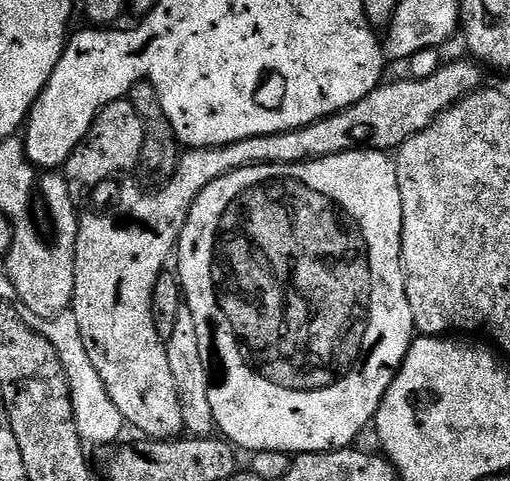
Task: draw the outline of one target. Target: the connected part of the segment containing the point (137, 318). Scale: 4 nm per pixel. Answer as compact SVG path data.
M466 60L451 61L448 65L446 62L433 75L411 79L415 81L395 81L392 85L387 85L388 83L380 84L379 88L374 89L370 95L358 101L356 105L350 105L348 109L343 109L339 113L325 118L324 121L314 121L313 124L306 125L304 129L294 129L289 133L274 133L265 137L254 137L253 139L238 141L232 145L222 145L216 149L192 149L184 152L179 158L179 166L175 174L171 176L171 180L159 187L156 193L146 193L139 185L123 185L119 189L119 202L115 205L115 217L111 213L91 213L88 217L86 215L80 216L77 243L75 244L75 286L73 287L70 312L74 313L77 319L77 327L81 331L81 343L85 343L85 352L89 354L89 363L93 363L93 367L97 367L97 375L101 375L101 383L105 383L105 391L109 391L109 399L113 399L113 403L117 403L117 411L121 411L124 422L130 428L132 425L137 432L144 433L142 435L144 438L153 441L170 441L178 438L184 432L183 420L181 419L181 403L177 399L177 386L173 383L173 374L169 368L167 347L165 342L157 335L157 327L153 323L153 287L157 287L157 279L168 268L167 260L170 257L172 260L173 254L176 252L179 236L185 227L187 216L197 199L197 195L201 195L201 191L205 191L205 187L209 187L209 183L213 183L217 178L250 165L301 165L304 161L316 161L329 155L348 153L351 149L398 150L399 146L406 143L410 137L416 137L421 131L425 131L425 127L432 125L449 106L456 105L458 101L465 99L470 93L476 92L484 84L484 82L482 83L484 70L474 60Z

